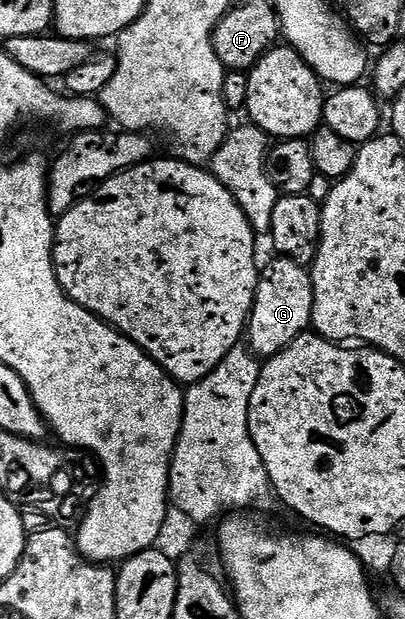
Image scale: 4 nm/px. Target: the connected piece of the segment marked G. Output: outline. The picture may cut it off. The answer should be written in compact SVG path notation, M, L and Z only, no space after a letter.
M277 256L275 260L263 266L246 330L247 348L261 359L281 353L290 343L294 343L294 339L309 332L312 323L314 287L311 272L299 261L288 257Z

